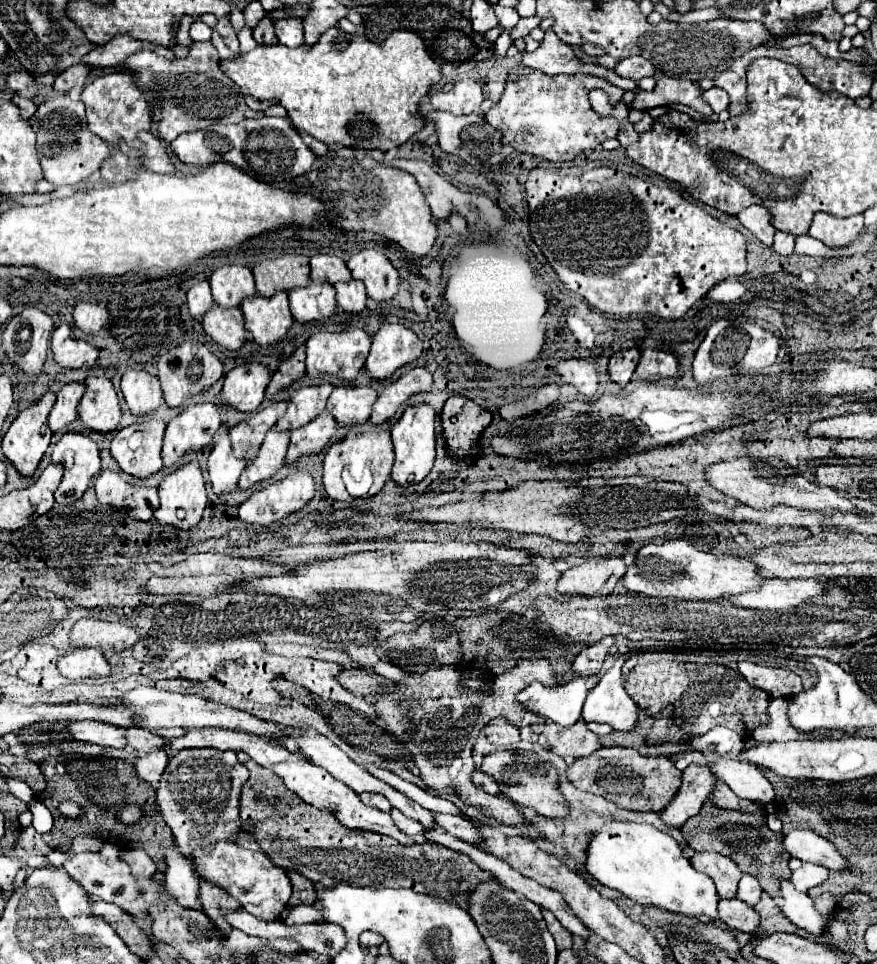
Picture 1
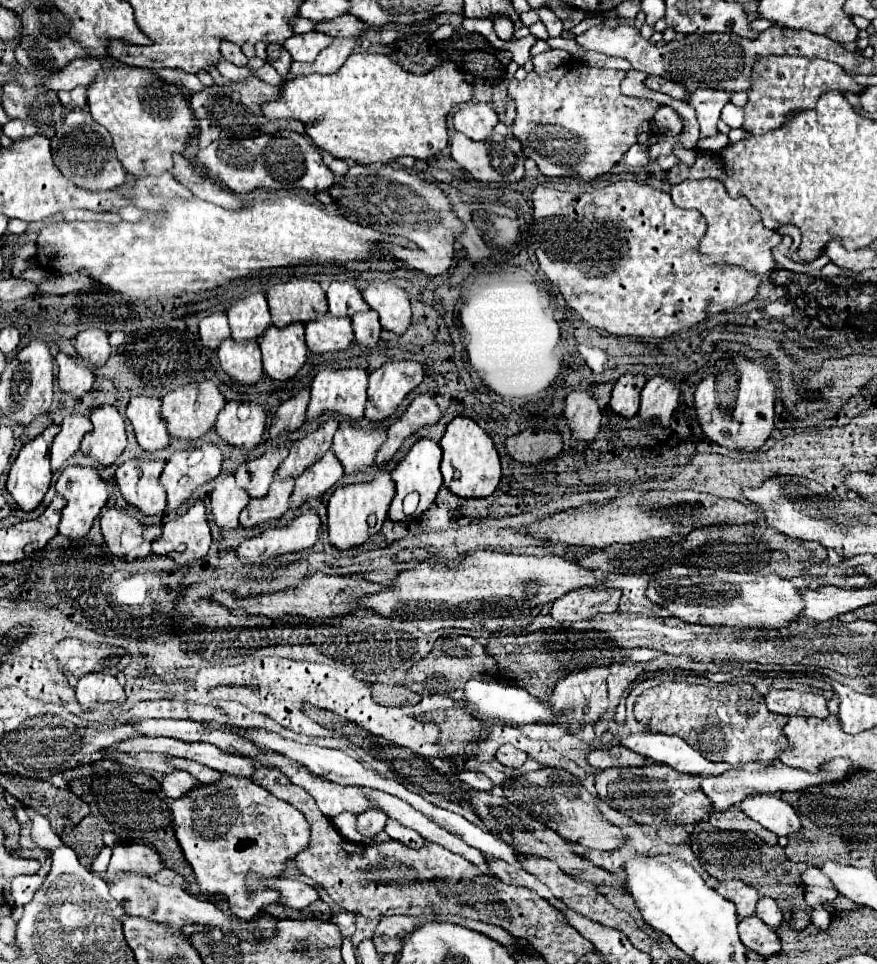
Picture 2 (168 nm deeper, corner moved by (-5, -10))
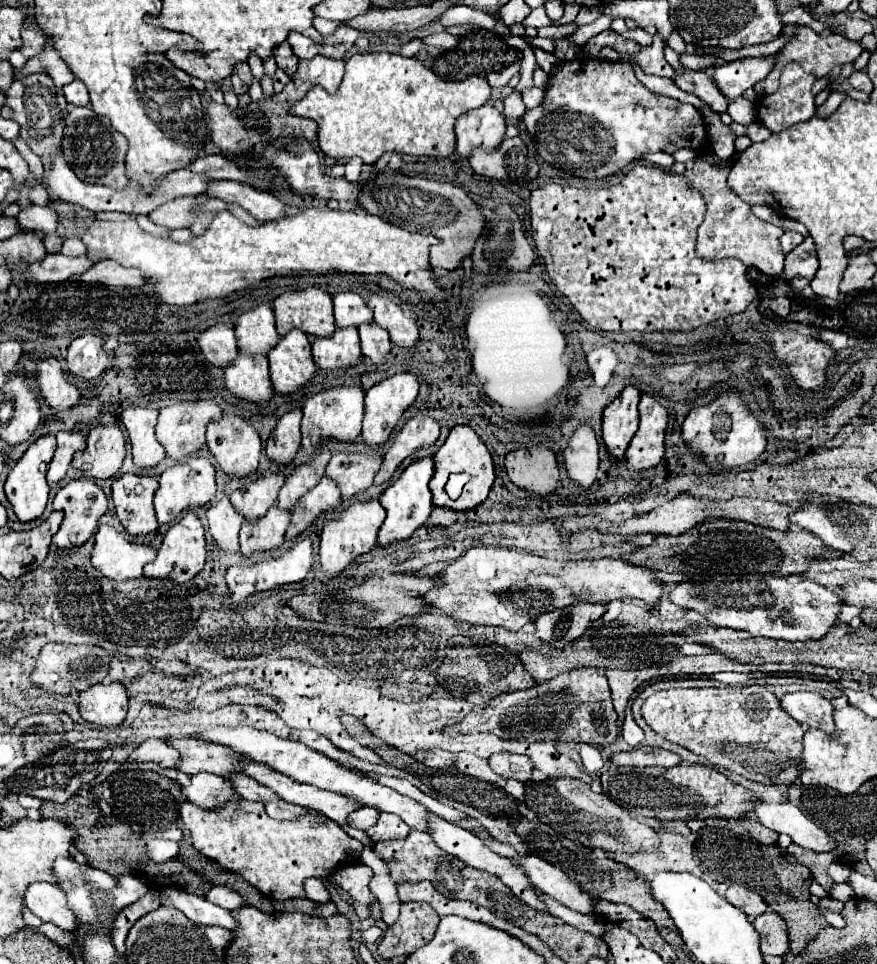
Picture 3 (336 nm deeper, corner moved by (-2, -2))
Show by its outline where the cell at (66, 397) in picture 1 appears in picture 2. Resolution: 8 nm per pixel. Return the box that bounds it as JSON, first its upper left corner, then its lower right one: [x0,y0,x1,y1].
[50,414,92,472]

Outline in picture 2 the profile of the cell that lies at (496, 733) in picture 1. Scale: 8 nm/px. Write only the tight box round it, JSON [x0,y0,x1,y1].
[496,744,528,768]

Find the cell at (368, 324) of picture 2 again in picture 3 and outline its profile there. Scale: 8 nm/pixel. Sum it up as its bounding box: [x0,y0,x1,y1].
[359,322,391,364]

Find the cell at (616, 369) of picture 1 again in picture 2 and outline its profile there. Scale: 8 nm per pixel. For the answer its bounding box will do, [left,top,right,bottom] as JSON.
[610,374,646,418]

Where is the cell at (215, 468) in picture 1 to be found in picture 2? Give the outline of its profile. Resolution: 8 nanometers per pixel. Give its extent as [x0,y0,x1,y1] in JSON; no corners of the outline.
[210,474,248,530]

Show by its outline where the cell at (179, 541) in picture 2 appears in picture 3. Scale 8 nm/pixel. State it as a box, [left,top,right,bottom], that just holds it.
[143,512,205,584]

